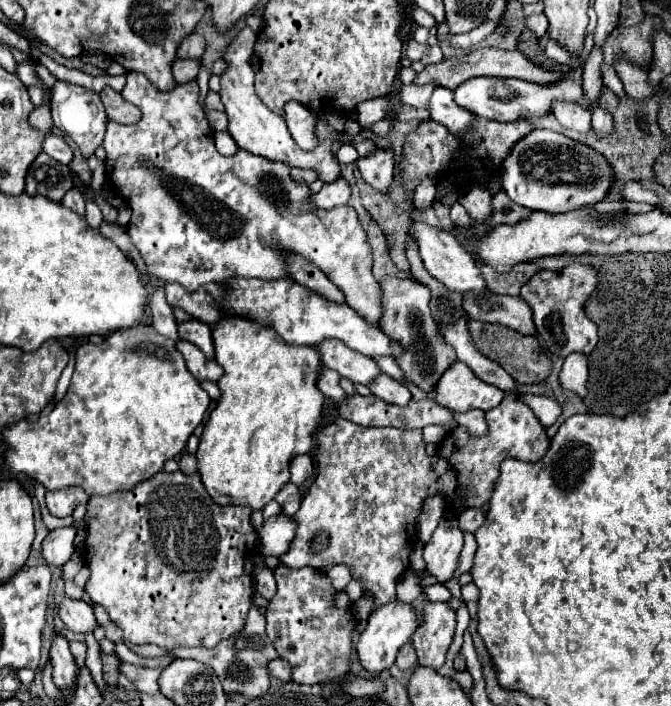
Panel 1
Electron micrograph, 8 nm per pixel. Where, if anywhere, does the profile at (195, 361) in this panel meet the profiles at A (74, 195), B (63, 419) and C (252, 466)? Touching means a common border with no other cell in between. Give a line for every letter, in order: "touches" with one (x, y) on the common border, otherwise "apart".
A: apart
B: touches (185, 363)
C: touches (222, 368)

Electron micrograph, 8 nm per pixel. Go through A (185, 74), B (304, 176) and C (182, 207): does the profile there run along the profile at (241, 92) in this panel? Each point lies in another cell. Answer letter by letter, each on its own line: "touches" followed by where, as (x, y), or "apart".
A: apart
B: touches (308, 168)
C: touches (266, 157)

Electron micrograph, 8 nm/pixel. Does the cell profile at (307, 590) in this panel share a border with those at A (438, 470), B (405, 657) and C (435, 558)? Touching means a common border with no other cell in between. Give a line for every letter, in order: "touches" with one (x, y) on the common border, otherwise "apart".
A: touches (303, 566)
B: apart
C: apart

